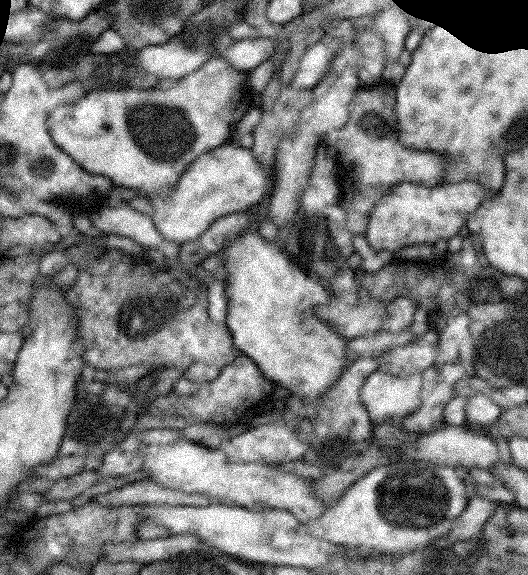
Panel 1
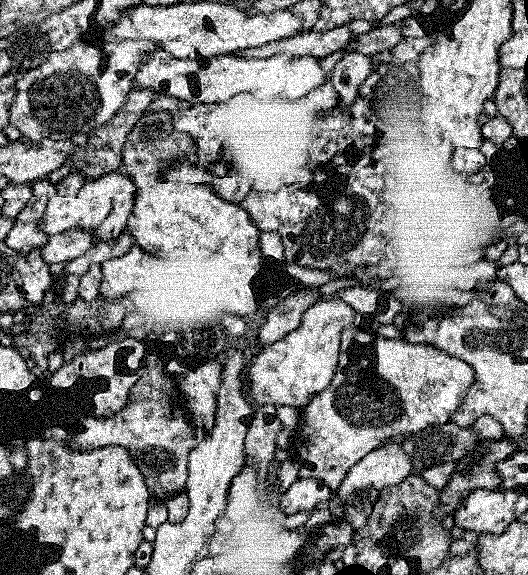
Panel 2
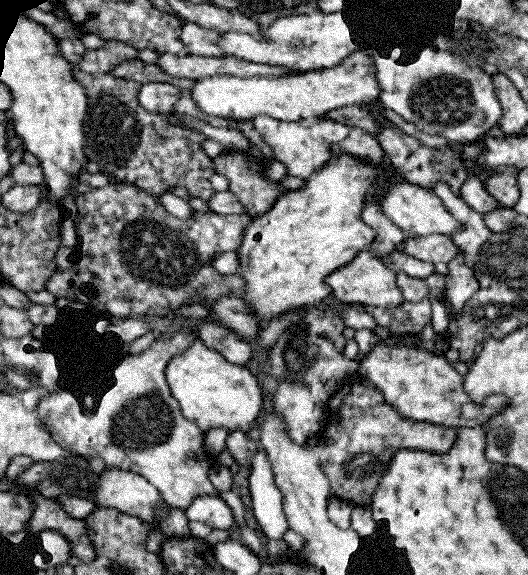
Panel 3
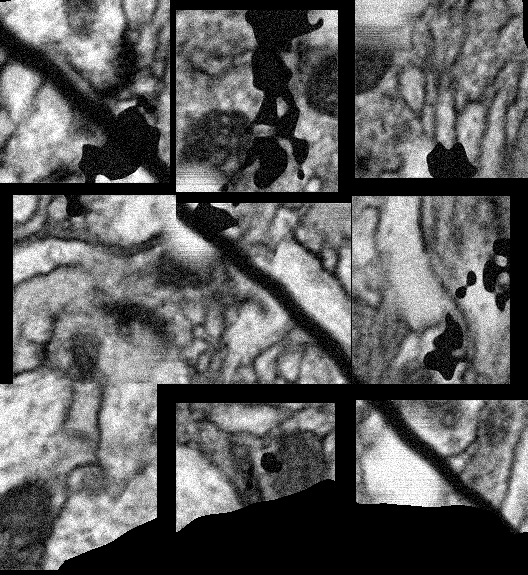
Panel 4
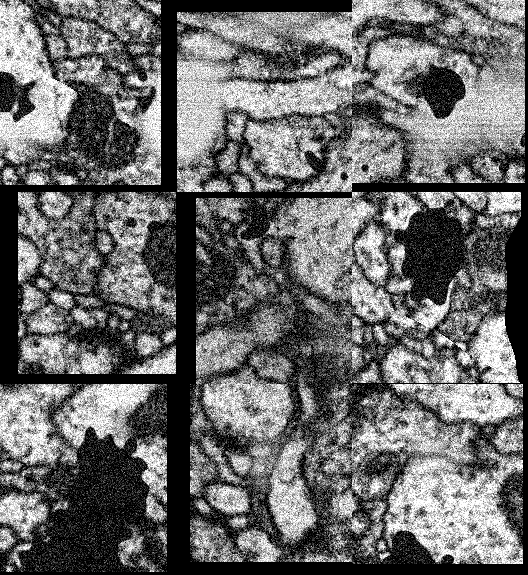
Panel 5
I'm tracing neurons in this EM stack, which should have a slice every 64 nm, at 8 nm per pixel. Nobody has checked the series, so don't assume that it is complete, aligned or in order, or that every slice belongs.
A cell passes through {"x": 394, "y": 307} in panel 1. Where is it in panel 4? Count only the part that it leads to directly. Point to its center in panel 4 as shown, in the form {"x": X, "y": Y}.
{"x": 264, "y": 364}

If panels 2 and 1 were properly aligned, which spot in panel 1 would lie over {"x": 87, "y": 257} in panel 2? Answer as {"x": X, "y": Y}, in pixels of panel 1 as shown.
{"x": 399, "y": 338}

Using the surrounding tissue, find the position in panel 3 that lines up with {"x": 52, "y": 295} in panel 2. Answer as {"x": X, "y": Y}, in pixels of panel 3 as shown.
{"x": 445, "y": 291}

